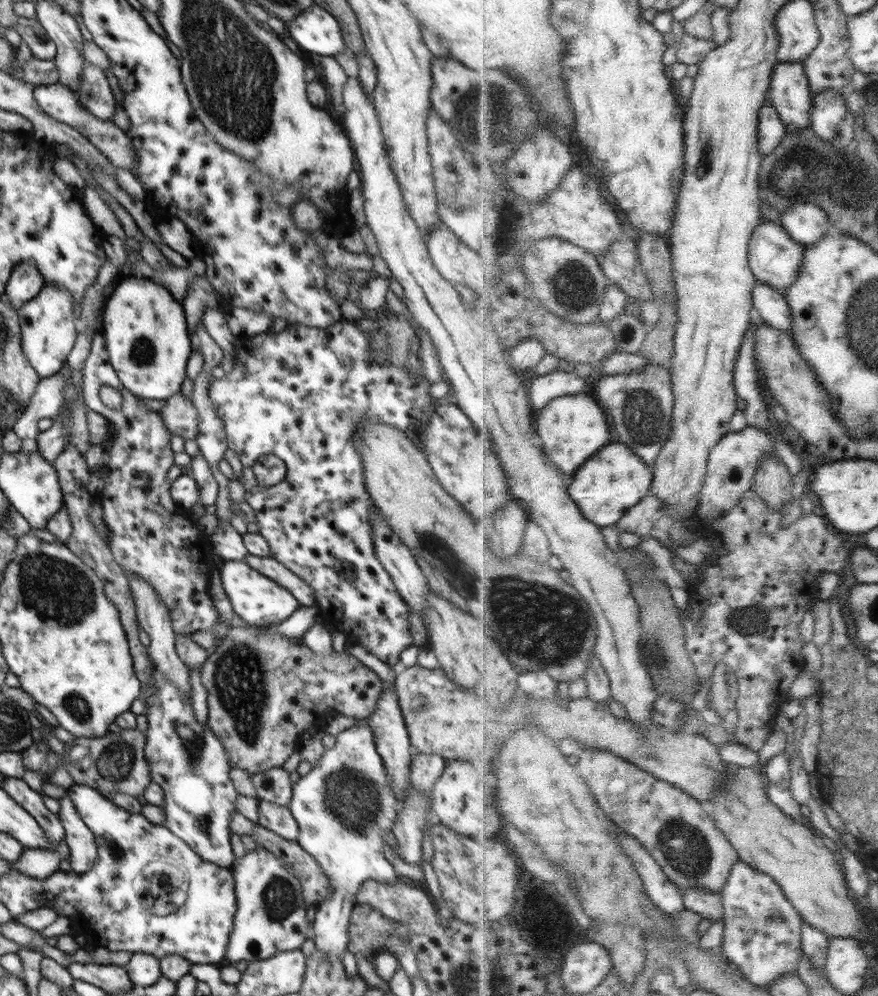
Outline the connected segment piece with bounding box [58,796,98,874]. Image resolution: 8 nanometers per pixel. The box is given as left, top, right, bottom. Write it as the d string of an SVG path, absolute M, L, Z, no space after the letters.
M64 796L60 800L59 819L65 828L64 841L69 848L68 860L73 874L82 874L92 870L97 861L97 846L92 831L80 818L70 797Z

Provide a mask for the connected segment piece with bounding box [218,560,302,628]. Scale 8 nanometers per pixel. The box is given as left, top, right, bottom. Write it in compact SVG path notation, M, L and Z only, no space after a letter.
M225 561L219 569L223 589L228 595L233 611L250 627L264 627L280 624L296 609L302 606L296 597L277 582L260 574L246 562Z

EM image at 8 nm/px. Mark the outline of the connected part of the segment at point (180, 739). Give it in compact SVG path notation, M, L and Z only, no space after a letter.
M154 664L152 679L153 686L151 686L151 696L147 698L146 716L141 720L146 738L145 757L150 767L151 780L157 782L165 792L163 806L160 806L166 814L166 820L162 825L180 837L200 858L229 869L235 861L230 845L230 821L232 813L237 812L235 800L239 795L230 780L229 772L234 766L221 739L207 724L202 727L196 721L191 703L181 696L172 682L156 671Z

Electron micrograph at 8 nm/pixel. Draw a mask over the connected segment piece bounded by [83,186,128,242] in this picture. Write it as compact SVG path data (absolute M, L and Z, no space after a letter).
M85 186L83 191L84 208L93 220L93 223L98 225L105 235L112 234L112 236L118 236L120 240L125 242L128 237L124 233L122 225L120 225L120 222L116 219L108 205L102 201L101 196L90 186Z

